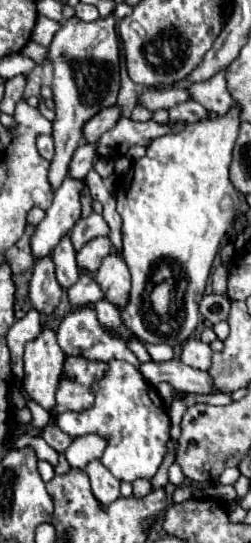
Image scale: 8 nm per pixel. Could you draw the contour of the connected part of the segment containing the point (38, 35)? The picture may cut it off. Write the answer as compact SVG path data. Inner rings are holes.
M39 16L31 40L41 44L41 46L49 46L49 42L53 40L53 34L59 30L59 26L61 26L59 22L53 22L53 20L45 18L45 16Z

